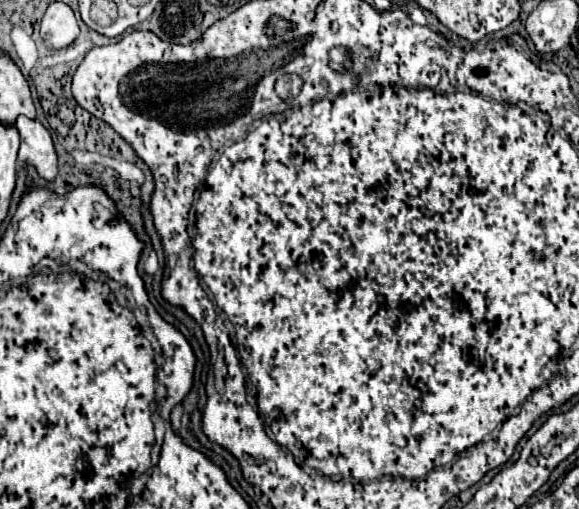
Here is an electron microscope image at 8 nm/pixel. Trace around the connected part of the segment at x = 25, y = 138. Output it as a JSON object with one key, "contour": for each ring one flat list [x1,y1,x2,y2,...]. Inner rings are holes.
{"contour":[[18,116,16,128,20,132,18,162,34,164,42,178,54,180,58,168,56,168,56,152,54,152,50,132,42,126,42,122,30,120,26,116]]}

